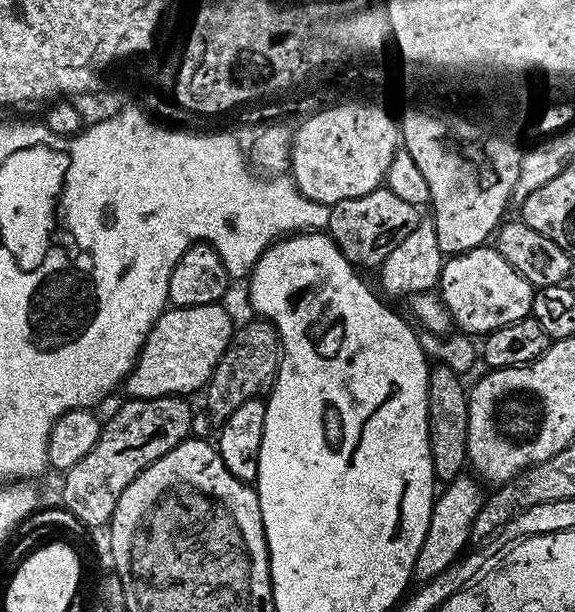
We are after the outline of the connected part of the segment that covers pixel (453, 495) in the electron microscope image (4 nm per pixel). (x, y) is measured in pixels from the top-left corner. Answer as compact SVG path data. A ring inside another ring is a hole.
M461 474L449 481L445 488L435 497L432 503L430 525L427 526L426 538L423 539L422 550L415 559L413 579L417 583L428 583L438 574L452 567L459 556L467 549L466 544L471 541L474 519L478 510L484 504L481 483L470 474Z

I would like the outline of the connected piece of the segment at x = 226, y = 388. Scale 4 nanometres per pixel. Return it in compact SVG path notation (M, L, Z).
M252 318L249 324L244 324L235 329L232 333L232 340L228 344L228 348L222 354L222 358L218 362L218 366L212 372L212 376L208 380L206 387L203 389L204 404L208 407L210 415L216 419L216 422L222 422L226 418L230 418L230 414L234 414L234 410L238 410L238 406L242 406L242 402L250 402L267 397L272 388L276 384L276 378L280 375L280 335L277 334L276 328L269 320L263 318Z

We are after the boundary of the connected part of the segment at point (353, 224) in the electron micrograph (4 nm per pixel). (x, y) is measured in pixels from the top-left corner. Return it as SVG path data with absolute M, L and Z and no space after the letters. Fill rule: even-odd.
M381 186L365 196L346 198L331 205L326 232L353 266L375 269L388 257L390 250L396 249L409 236L410 230L419 226L421 219L421 209L415 208L410 202L402 202L398 194Z

